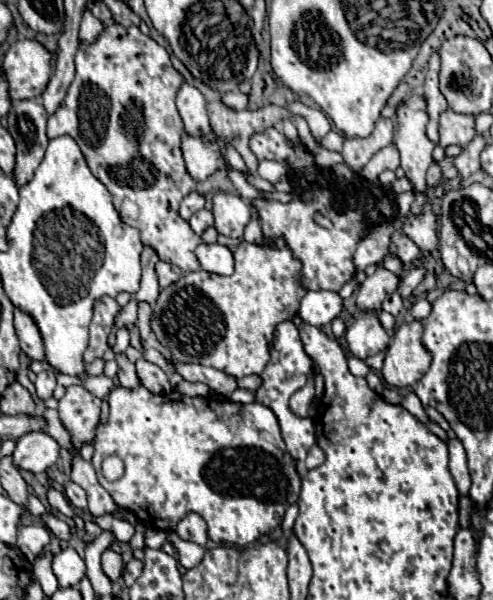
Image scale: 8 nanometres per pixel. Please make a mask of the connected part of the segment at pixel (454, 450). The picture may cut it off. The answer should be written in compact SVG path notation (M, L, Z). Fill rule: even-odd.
M458 439L448 441L448 453L450 453L450 473L454 477L454 483L458 485L460 495L468 495L470 491L470 473L466 467L466 453Z

